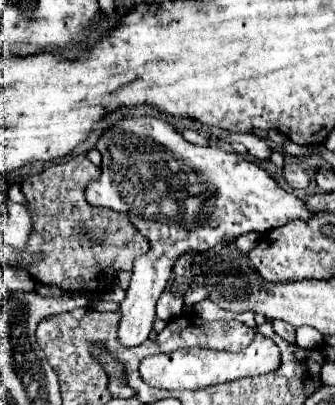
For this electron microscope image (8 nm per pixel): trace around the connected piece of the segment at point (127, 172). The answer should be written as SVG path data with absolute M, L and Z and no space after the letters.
M126 117L116 121L116 125L98 141L98 151L102 153L102 173L86 187L86 201L94 207L108 207L120 213L128 211L132 225L150 241L150 251L134 261L130 291L120 303L120 343L126 347L140 345L148 339L154 319L156 301L166 289L174 263L186 253L204 253L214 249L218 243L232 243L246 233L266 233L278 229L294 219L310 219L306 203L296 195L284 191L264 169L244 161L238 153L228 153L218 147L198 147L174 131L174 127L162 119L150 117Z

